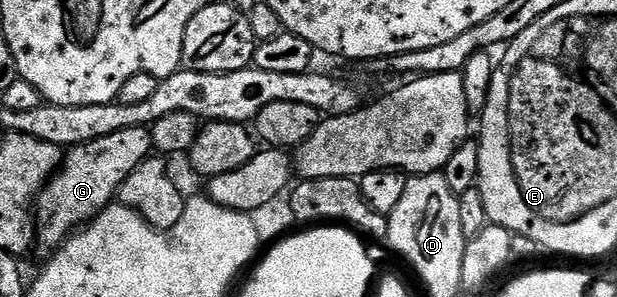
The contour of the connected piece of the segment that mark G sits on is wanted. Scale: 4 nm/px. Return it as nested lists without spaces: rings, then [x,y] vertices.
[[[148,127],[119,130],[119,134],[107,134],[107,138],[68,149],[63,163],[35,200],[35,216],[40,224],[36,239],[42,240],[49,250],[64,244],[70,233],[114,203],[118,188],[153,151],[153,137]]]

